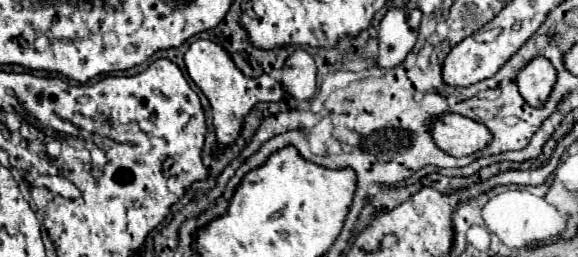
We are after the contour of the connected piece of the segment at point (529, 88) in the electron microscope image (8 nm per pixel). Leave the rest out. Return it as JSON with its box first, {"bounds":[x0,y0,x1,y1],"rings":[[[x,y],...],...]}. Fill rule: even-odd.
{"bounds":[518,57,556,107],"rings":[[[544,57],[528,63],[528,67],[524,67],[524,71],[520,71],[518,75],[520,95],[526,99],[530,107],[542,107],[548,95],[552,93],[554,85],[556,85],[556,69]]]}

